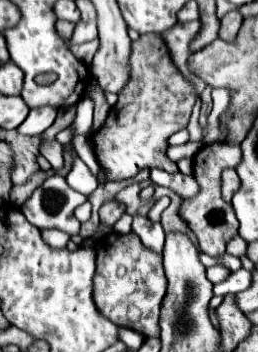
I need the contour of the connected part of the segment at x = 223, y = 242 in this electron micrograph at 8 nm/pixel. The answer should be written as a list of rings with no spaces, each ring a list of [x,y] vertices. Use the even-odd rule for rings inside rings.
[[[212,143],[212,145],[204,145],[194,155],[192,161],[194,161],[194,179],[198,181],[200,191],[196,197],[182,201],[180,217],[188,223],[188,227],[198,237],[200,251],[208,253],[210,257],[222,257],[226,253],[228,241],[238,235],[238,219],[234,215],[234,209],[230,203],[222,199],[222,171],[238,167],[238,163],[242,161],[242,151],[240,145]]]

